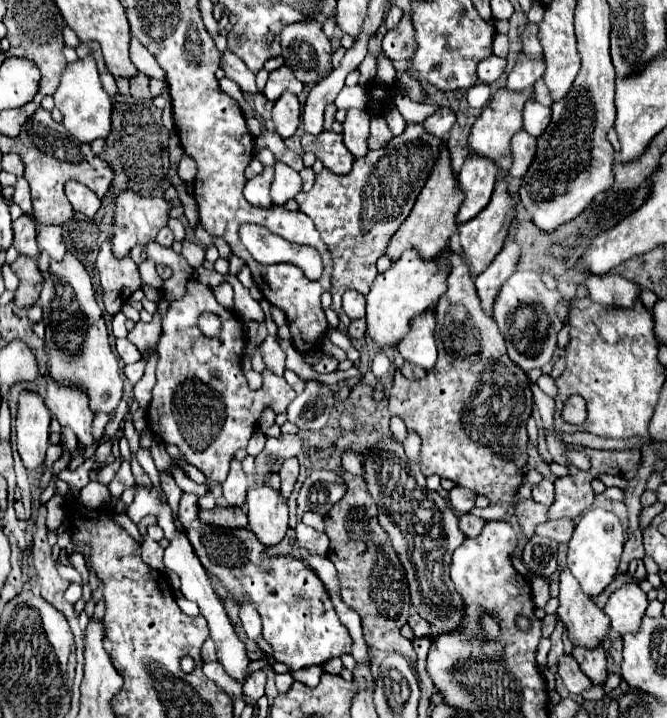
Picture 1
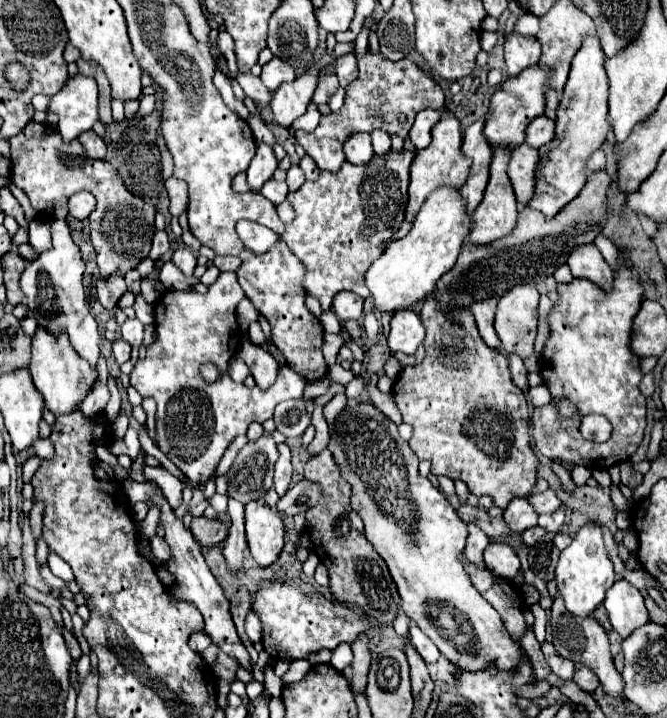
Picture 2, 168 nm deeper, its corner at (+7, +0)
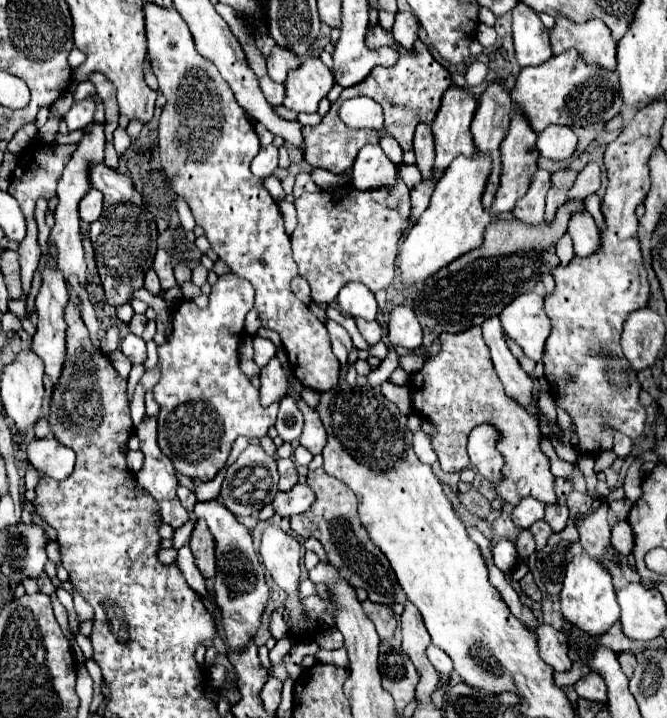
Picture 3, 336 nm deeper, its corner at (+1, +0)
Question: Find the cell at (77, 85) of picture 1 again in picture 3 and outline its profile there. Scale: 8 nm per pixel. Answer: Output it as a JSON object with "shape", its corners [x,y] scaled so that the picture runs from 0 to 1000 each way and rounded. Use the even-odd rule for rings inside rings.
{"shape":[[[126,138],[114,146],[108,146],[108,152],[96,160],[96,169],[102,174],[105,182],[114,182],[114,180],[126,180],[129,174],[135,174],[141,169],[141,155],[144,155],[144,146],[138,138]]]}

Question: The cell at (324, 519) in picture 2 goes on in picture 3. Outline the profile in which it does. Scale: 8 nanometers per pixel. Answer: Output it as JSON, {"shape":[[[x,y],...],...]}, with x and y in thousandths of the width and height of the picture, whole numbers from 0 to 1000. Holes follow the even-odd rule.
{"shape":[[[483,650],[474,656],[465,656],[459,664],[459,675],[471,681],[471,703],[459,709],[456,714],[435,720],[435,734],[450,748],[474,748],[489,773],[492,781],[510,795],[510,801],[531,818],[543,818],[552,823],[552,834],[561,840],[588,843],[594,834],[603,831],[603,818],[594,809],[594,801],[579,779],[579,773],[555,753],[549,737],[543,734],[534,712],[534,689],[525,684],[522,675],[507,670],[504,664],[492,662]]]}

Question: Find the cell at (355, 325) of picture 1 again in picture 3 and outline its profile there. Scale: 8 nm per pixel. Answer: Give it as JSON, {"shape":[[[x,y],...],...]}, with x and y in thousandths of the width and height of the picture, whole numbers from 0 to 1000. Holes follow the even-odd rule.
{"shape":[[[543,442],[534,444],[534,453],[537,453],[537,461],[543,464],[543,469],[555,478],[555,481],[564,481],[573,469],[573,455],[567,447],[546,447]]]}

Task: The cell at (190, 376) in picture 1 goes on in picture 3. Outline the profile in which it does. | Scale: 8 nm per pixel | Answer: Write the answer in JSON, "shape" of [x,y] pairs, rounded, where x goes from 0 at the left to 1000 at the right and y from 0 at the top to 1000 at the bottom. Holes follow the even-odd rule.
{"shape":[[[339,380],[318,400],[312,428],[300,430],[291,419],[270,419],[261,428],[261,461],[255,472],[237,483],[237,508],[243,514],[243,525],[228,542],[231,556],[240,564],[237,620],[246,628],[246,634],[258,642],[261,653],[279,664],[318,670],[324,659],[339,648],[354,609],[396,609],[414,586],[417,561],[393,567],[387,558],[387,542],[360,514],[357,478],[366,467],[366,442],[378,430],[378,425],[381,400],[369,389],[354,386],[351,380]]]}

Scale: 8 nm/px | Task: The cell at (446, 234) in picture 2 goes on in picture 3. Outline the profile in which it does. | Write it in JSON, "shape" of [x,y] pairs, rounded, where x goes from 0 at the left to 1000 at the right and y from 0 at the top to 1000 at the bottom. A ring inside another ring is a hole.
{"shape":[[[720,210],[714,219],[684,219],[675,227],[669,241],[654,255],[642,291],[618,313],[600,344],[597,372],[603,377],[606,397],[639,391],[666,369],[723,341],[726,319],[735,311],[735,297],[723,286],[723,269],[729,263],[735,238],[738,221],[732,213]]]}

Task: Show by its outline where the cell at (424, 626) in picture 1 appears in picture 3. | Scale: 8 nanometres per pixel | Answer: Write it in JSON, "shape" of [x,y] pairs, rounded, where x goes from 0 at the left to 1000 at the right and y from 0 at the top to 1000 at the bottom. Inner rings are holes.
{"shape":[[[645,898],[645,901],[642,901],[642,918],[645,918],[645,923],[654,929],[657,937],[675,940],[675,937],[681,935],[678,918],[675,918],[663,904],[657,904],[654,898]]]}

